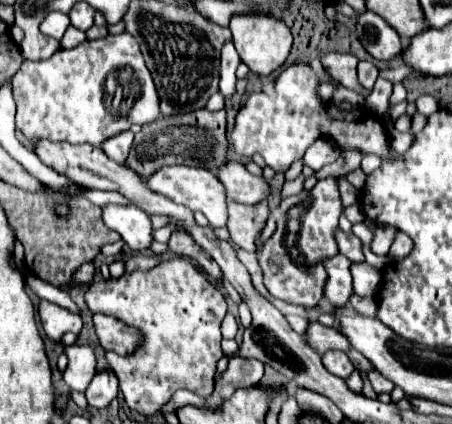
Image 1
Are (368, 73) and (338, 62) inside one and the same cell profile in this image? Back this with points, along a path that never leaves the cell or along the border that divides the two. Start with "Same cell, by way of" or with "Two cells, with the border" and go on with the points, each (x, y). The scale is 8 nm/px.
Two cells, with the border (359, 62), (358, 79), (360, 85), (362, 85), (362, 87), (366, 88), (367, 90), (371, 90)

